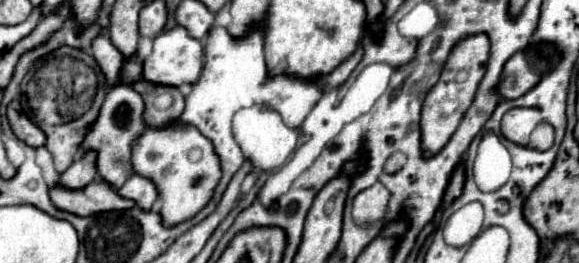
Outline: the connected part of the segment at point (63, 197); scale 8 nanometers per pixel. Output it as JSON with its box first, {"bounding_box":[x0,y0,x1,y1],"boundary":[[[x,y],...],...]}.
{"bounding_box":[50,179,136,217],"boundary":[[[102,179],[92,181],[92,185],[84,189],[64,189],[64,185],[54,183],[50,185],[50,199],[58,209],[80,217],[114,209],[132,209],[136,205],[132,199],[120,197],[118,191]]]}

